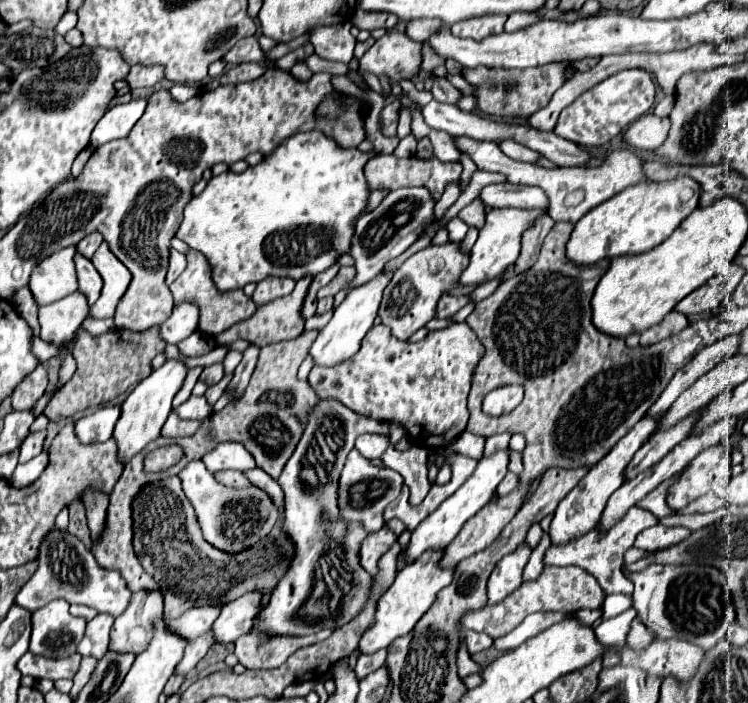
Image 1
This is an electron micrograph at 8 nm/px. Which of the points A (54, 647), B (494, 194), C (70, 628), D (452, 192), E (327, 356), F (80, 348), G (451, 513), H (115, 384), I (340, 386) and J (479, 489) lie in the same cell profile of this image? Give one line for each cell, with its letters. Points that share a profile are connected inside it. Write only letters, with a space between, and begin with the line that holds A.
A C
B
D
E
F H
G J
I

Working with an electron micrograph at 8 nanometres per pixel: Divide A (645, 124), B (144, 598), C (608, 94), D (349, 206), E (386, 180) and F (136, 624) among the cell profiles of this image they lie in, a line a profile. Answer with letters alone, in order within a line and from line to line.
A
B F
C
D
E

